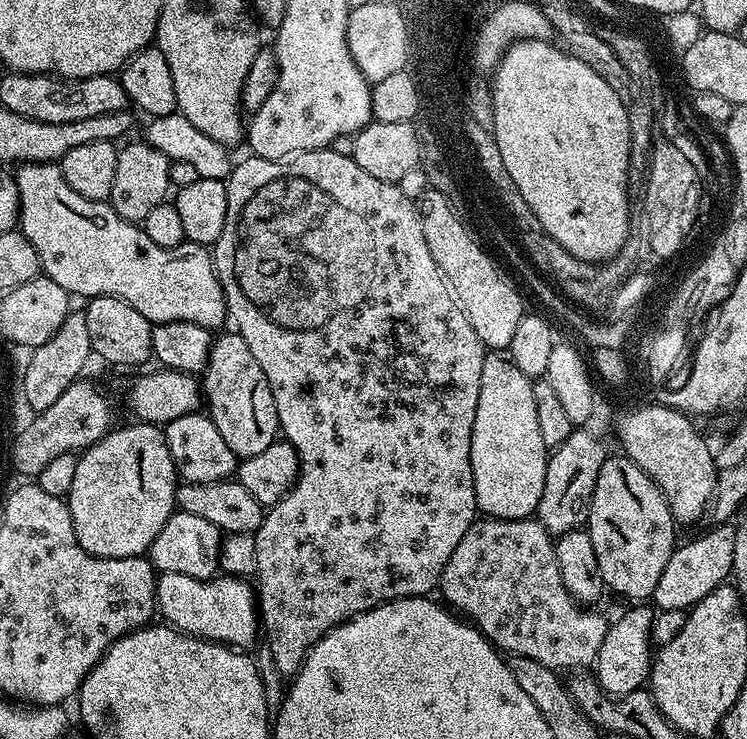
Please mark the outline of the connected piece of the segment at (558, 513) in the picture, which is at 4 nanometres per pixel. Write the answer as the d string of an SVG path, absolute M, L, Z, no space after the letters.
M588 430L572 431L562 446L551 449L548 458L545 486L534 516L553 537L572 532L588 522L594 486L598 486L598 470L602 470L606 451L603 442L594 433L584 431Z

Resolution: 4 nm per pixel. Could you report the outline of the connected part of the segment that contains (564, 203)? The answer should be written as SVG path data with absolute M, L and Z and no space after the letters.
M517 39L500 57L491 79L493 128L492 136L496 140L498 154L506 168L506 173L513 179L518 193L525 199L531 215L541 224L542 232L554 242L560 244L565 252L574 258L591 262L607 262L619 254L620 247L628 238L629 203L628 193L628 159L630 158L630 122L628 121L628 105L614 94L614 86L602 78L602 74L594 74L586 62L571 56L560 46L548 40Z

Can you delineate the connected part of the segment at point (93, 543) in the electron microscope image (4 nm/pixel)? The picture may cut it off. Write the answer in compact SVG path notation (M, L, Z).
M132 422L129 428L113 427L96 444L79 453L78 471L74 473L74 486L67 496L68 509L74 522L74 534L90 554L98 558L130 558L142 556L154 542L158 530L177 511L176 490L178 477L170 458L163 431L155 424Z

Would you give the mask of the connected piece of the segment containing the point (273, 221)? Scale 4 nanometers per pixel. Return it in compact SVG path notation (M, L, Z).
M331 147L297 152L283 160L267 160L254 155L247 159L233 167L232 175L226 181L226 226L222 226L222 238L211 245L210 251L231 323L236 323L233 324L235 331L240 333L246 346L250 346L250 354L254 354L258 366L262 366L262 374L266 374L266 382L274 394L280 432L283 439L294 446L300 459L300 472L292 489L265 511L262 526L254 533L254 580L258 585L262 636L268 639L266 650L272 655L272 665L277 673L291 678L308 657L312 645L331 628L390 600L428 596L431 588L433 591L439 585L442 570L450 554L454 554L454 546L462 542L462 534L476 523L478 509L471 472L471 431L474 430L486 349L478 334L474 334L474 326L470 326L470 318L466 318L463 306L456 301L438 262L434 262L430 246L426 246L417 201L402 194L399 183L382 182L366 174L351 156L338 154Z

